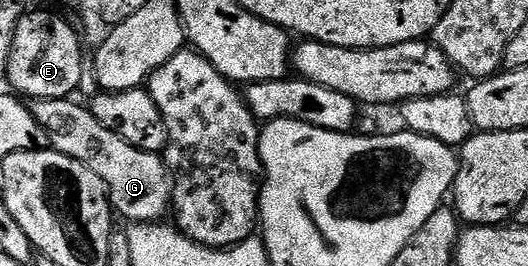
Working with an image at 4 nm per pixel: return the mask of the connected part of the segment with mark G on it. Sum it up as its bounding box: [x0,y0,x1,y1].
[29,98,172,223]

